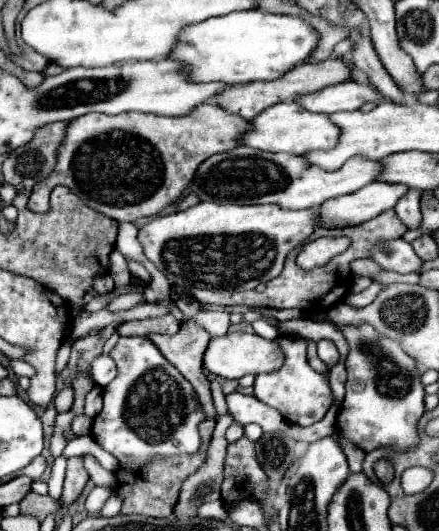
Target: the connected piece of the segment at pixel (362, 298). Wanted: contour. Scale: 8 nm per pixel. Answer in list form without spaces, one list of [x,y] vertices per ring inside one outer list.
[[[373,282],[373,284],[371,284],[369,288],[365,288],[363,292],[351,294],[351,296],[347,298],[347,304],[349,304],[349,306],[367,306],[367,304],[371,304],[371,302],[377,298],[379,292],[381,292],[381,284]]]

